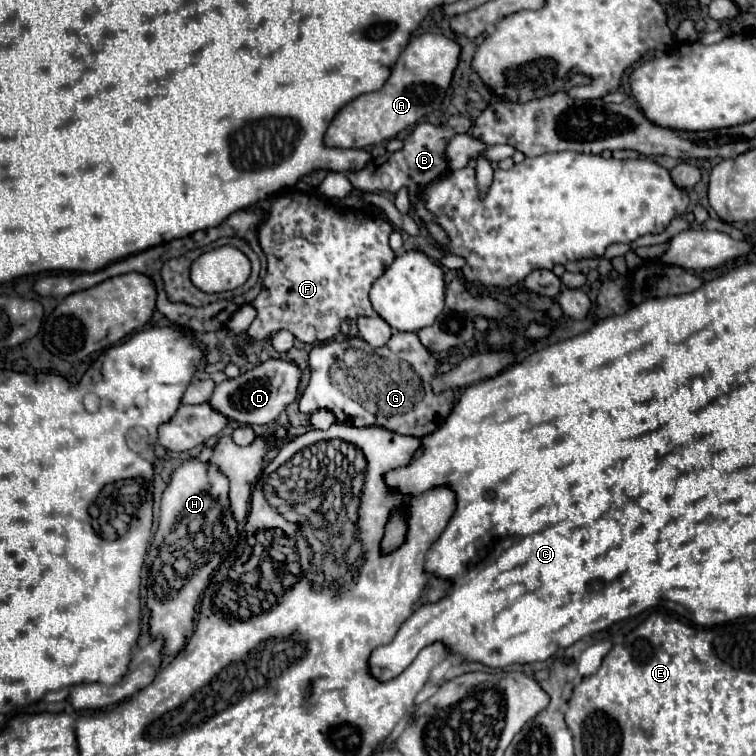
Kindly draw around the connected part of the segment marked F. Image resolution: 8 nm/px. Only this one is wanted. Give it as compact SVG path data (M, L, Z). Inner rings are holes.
M291 190L275 198L269 218L259 228L259 244L267 256L267 278L261 294L251 302L257 318L247 334L253 340L265 340L279 330L289 330L301 342L329 342L339 334L341 320L355 320L357 316L375 316L369 302L369 288L381 272L393 262L395 252L389 246L393 226L383 216L365 214L361 210L339 210L317 194L299 194ZM287 304L287 310L281 308Z

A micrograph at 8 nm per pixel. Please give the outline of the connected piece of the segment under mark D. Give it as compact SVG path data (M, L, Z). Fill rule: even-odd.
M269 358L255 366L253 370L233 378L225 380L219 386L215 386L215 392L211 396L211 406L225 414L231 420L237 420L241 424L269 424L275 422L277 416L297 400L299 396L299 384L301 384L301 368L293 360L285 358Z

